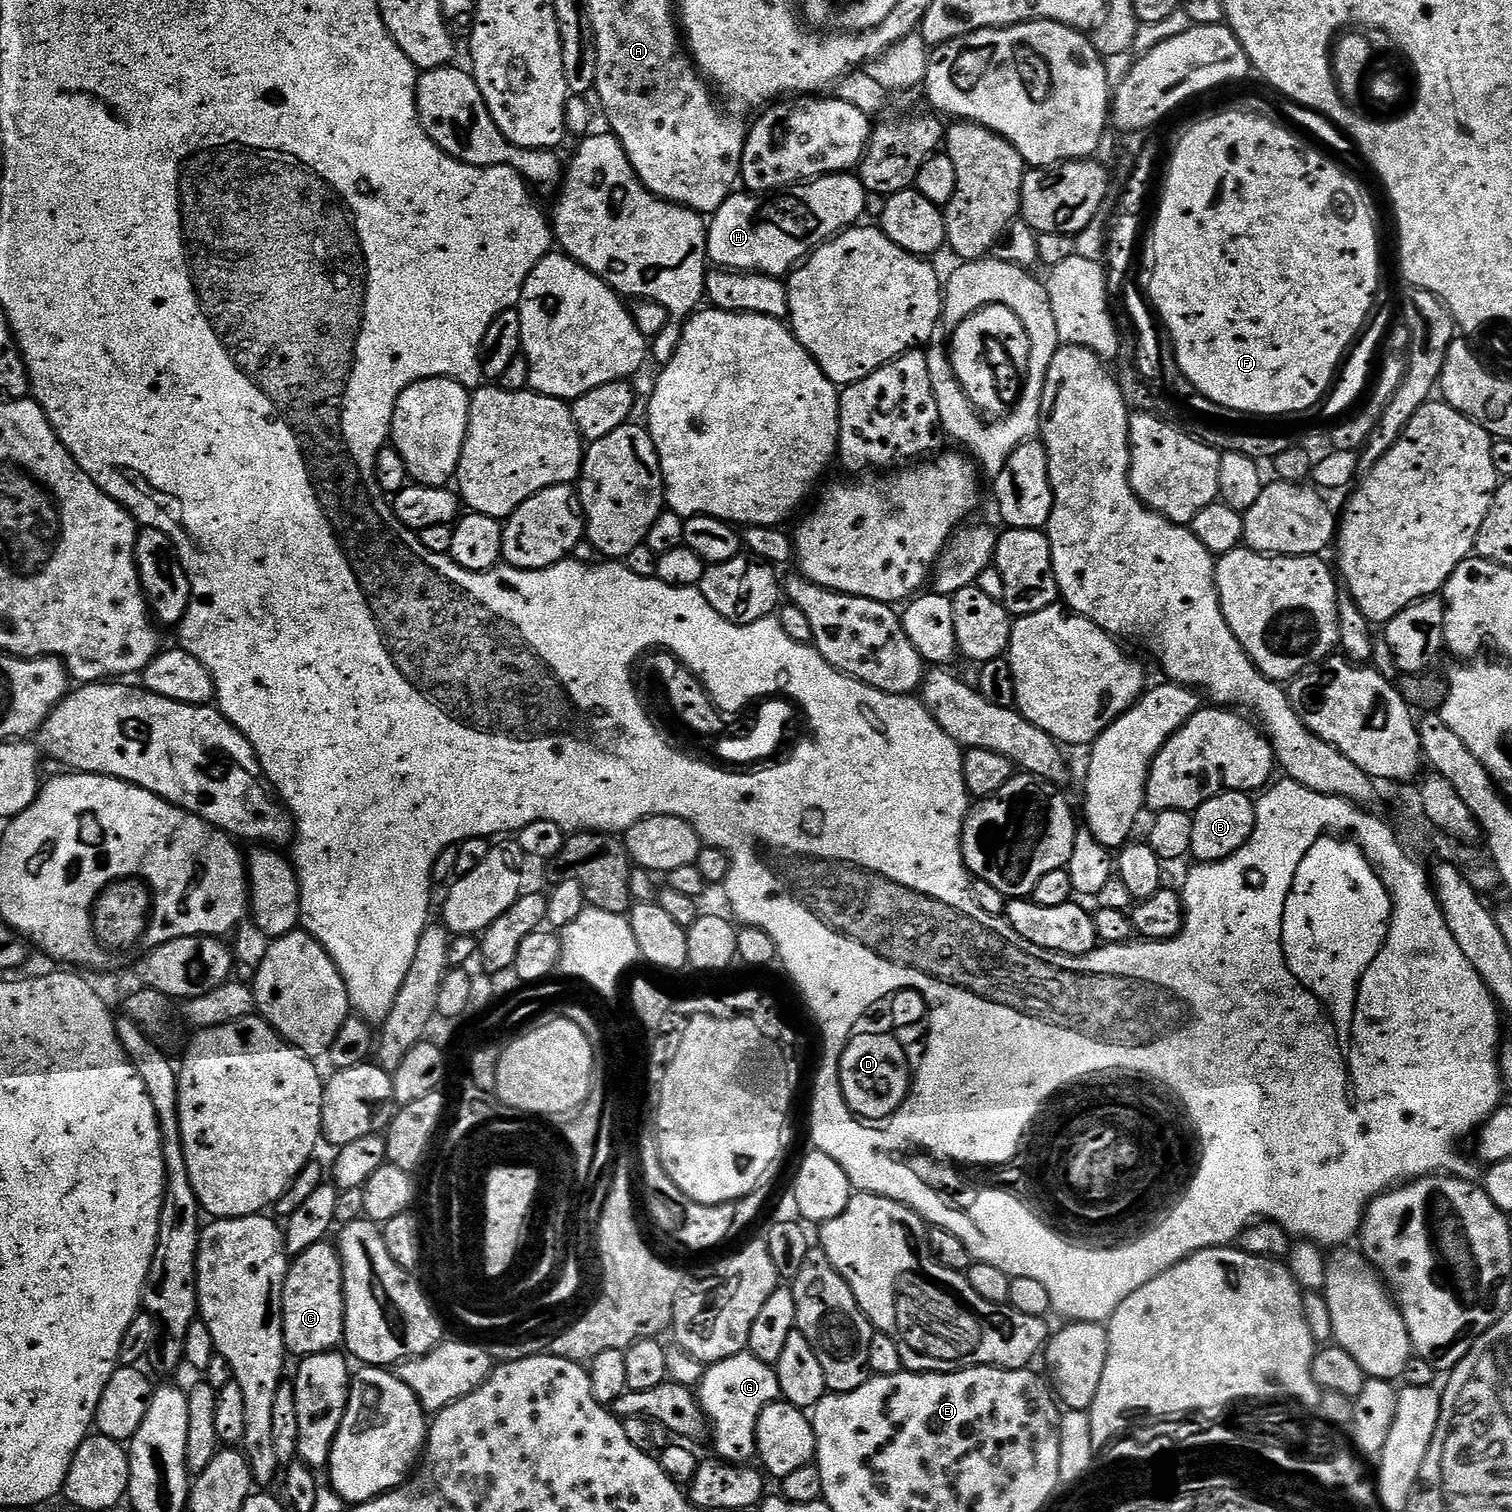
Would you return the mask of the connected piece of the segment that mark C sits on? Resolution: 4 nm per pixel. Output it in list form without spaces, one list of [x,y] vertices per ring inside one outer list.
[[[321,1242],[310,1246],[301,1256],[295,1257],[288,1265],[288,1277],[282,1294],[282,1326],[284,1347],[296,1358],[313,1356],[319,1352],[331,1352],[341,1347],[344,1339],[344,1275],[342,1262],[335,1243]]]

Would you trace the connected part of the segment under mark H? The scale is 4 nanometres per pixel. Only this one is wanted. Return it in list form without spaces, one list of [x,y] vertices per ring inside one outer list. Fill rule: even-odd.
[[[835,172],[833,176],[794,184],[779,194],[769,195],[765,204],[760,204],[759,195],[736,190],[710,216],[709,261],[720,270],[787,277],[819,244],[825,244],[846,228],[859,225],[863,221],[860,219],[865,219],[869,195],[859,175],[852,172]]]

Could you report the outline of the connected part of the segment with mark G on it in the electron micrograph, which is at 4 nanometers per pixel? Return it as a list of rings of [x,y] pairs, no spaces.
[[[739,1352],[705,1367],[698,1385],[698,1399],[710,1425],[715,1455],[730,1464],[747,1465],[751,1461],[748,1459],[757,1455],[756,1427],[762,1410],[781,1399],[776,1369],[759,1360],[753,1352]]]

